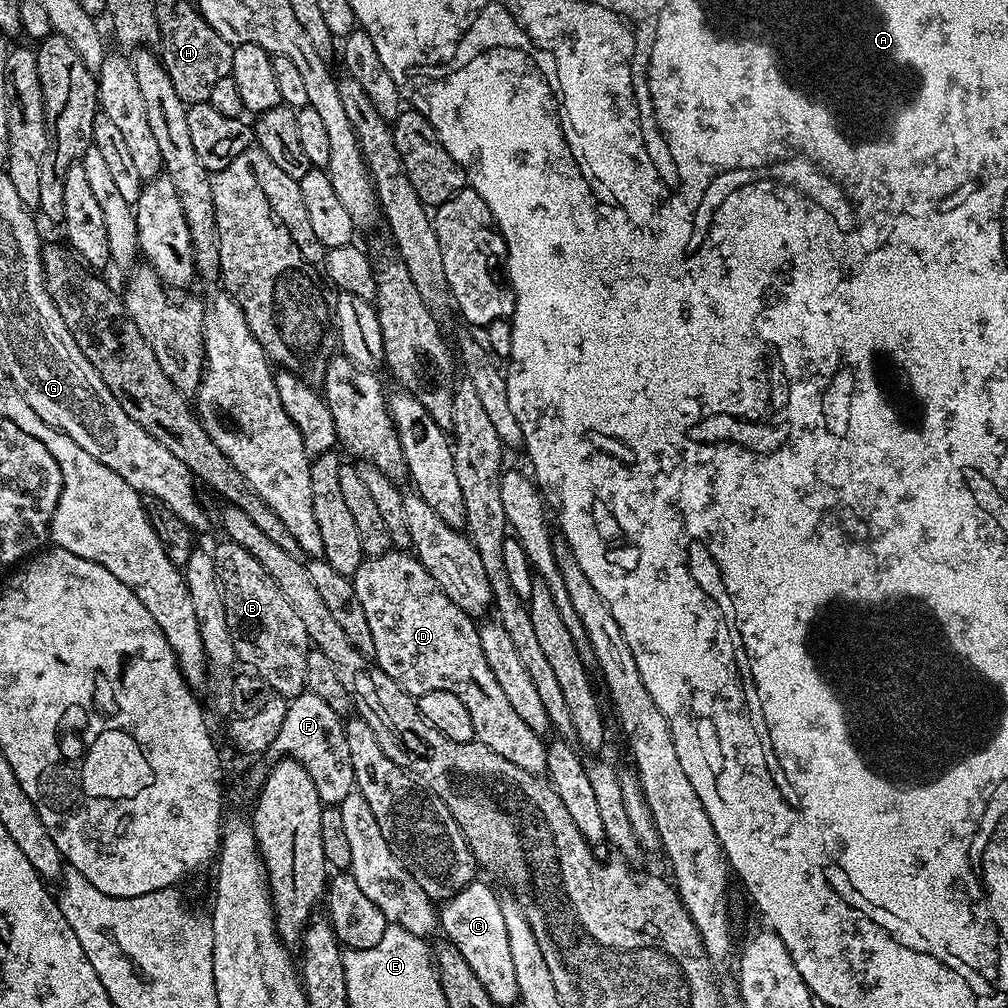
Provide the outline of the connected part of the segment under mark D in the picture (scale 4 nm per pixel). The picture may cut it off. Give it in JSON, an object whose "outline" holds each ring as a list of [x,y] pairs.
{"outline":[[[393,550],[381,556],[365,559],[364,563],[360,565],[359,570],[356,571],[352,585],[358,594],[358,602],[362,602],[362,610],[366,614],[366,622],[370,622],[370,638],[372,639],[370,648],[371,651],[376,651],[374,662],[378,667],[386,674],[390,674],[390,678],[394,678],[394,682],[398,682],[398,686],[402,686],[402,690],[410,693],[414,698],[426,694],[430,690],[450,690],[450,694],[455,694],[466,705],[466,711],[470,713],[470,722],[474,722],[474,734],[479,743],[485,744],[490,750],[494,750],[494,754],[502,754],[502,758],[506,758],[506,762],[514,762],[514,766],[526,770],[531,776],[543,777],[547,773],[548,763],[546,762],[546,754],[548,749],[545,741],[540,741],[543,740],[541,733],[536,732],[530,726],[526,726],[526,722],[522,722],[522,718],[518,718],[518,713],[514,710],[514,706],[510,706],[509,700],[506,699],[506,693],[502,691],[502,686],[498,686],[497,680],[494,679],[494,670],[490,670],[489,664],[486,663],[486,654],[482,654],[482,642],[480,641],[480,629],[477,621],[473,617],[467,616],[438,587],[432,575],[420,565],[420,561],[416,559],[415,555],[409,554],[404,550]]]}

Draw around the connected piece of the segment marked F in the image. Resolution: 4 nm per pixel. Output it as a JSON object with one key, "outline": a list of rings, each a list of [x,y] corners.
{"outline":[[[305,690],[289,703],[286,722],[282,722],[282,730],[278,730],[278,738],[274,738],[270,749],[273,757],[297,760],[308,771],[310,782],[314,782],[314,790],[318,790],[318,798],[324,806],[340,805],[356,786],[344,725],[342,717],[330,710],[318,694]]]}

